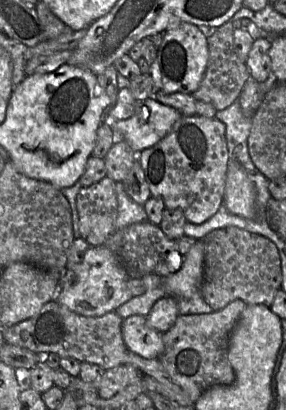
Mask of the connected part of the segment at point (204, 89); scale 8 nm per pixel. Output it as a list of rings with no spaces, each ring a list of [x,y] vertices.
[[[231,21],[210,30],[207,36],[209,58],[203,80],[192,94],[197,101],[209,103],[217,111],[223,110],[238,100],[242,89],[251,77],[247,65],[236,53],[233,40],[234,27]]]

